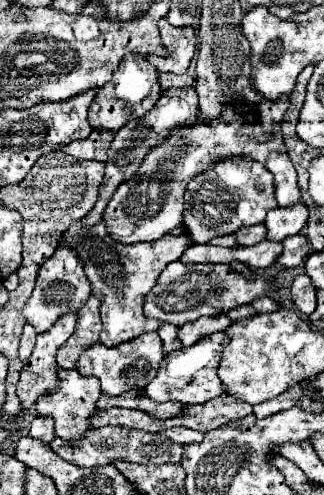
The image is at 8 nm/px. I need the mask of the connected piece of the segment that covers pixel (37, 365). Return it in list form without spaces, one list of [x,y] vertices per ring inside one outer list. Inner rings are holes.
[[[76,311],[64,313],[52,329],[40,333],[32,355],[24,361],[18,381],[18,397],[24,411],[28,411],[36,399],[56,389],[56,349],[72,335],[76,325]]]

